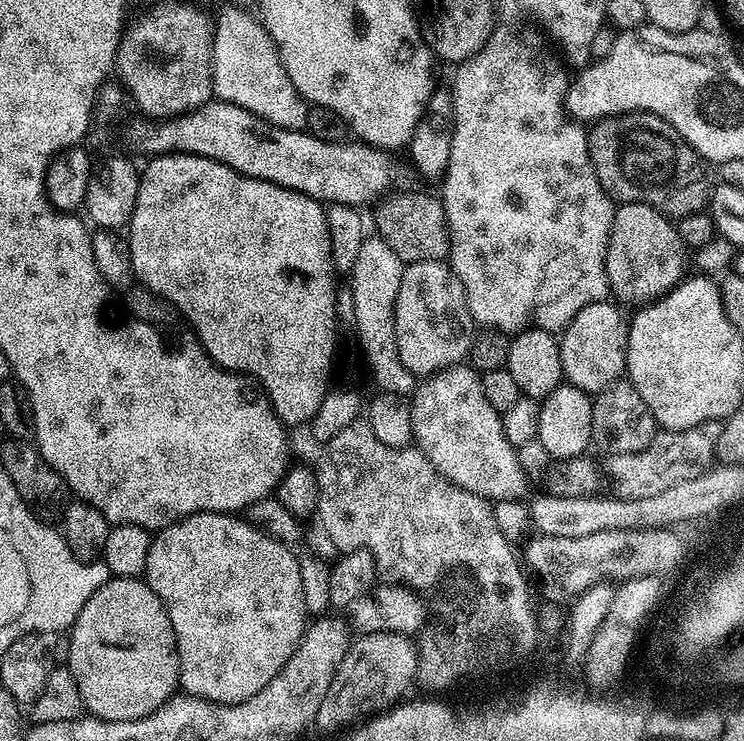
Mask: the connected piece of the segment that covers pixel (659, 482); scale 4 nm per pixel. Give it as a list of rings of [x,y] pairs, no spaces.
[[[711,420],[677,432],[660,430],[650,442],[650,446],[634,454],[611,457],[612,476],[620,483],[619,491],[628,498],[653,496],[662,494],[662,490],[670,490],[670,486],[678,486],[678,482],[701,476],[713,463],[721,427],[721,421]]]

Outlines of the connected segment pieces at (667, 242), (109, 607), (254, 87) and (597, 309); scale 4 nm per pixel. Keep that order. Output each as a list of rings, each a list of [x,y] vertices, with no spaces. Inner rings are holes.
[[[620,204],[613,211],[606,250],[606,283],[617,301],[643,306],[665,296],[685,279],[684,255],[686,249],[675,223],[657,208],[649,204]]]
[[[113,575],[88,599],[86,606],[82,606],[68,638],[66,667],[74,674],[74,682],[78,682],[78,694],[82,694],[85,709],[95,719],[130,722],[146,718],[177,695],[180,688],[180,659],[176,635],[166,606],[158,594],[154,594],[147,579]]]
[[[226,8],[219,18],[215,19],[212,41],[212,89],[213,95],[222,101],[242,106],[243,109],[250,110],[262,120],[267,120],[272,125],[282,129],[294,129],[303,131],[308,122],[308,111],[310,106],[307,100],[300,95],[290,76],[286,73],[285,67],[281,64],[277,46],[270,38],[264,23],[242,8]]]
[[[612,302],[588,304],[578,310],[559,337],[564,380],[583,392],[595,394],[625,375],[628,362],[628,324]]]

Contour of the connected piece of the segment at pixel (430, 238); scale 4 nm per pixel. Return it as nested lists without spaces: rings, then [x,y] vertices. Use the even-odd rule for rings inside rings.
[[[402,192],[398,196],[394,194],[381,199],[376,210],[375,231],[384,237],[390,250],[394,250],[394,254],[398,254],[398,258],[405,264],[413,264],[419,260],[444,260],[451,253],[452,231],[448,228],[444,201],[439,195],[431,196],[428,192]]]

